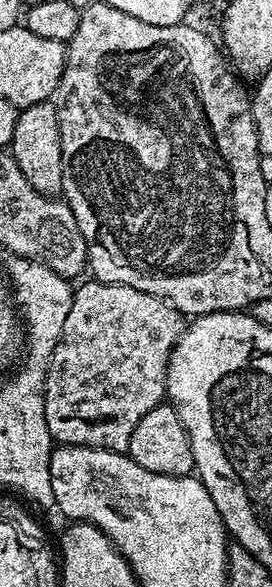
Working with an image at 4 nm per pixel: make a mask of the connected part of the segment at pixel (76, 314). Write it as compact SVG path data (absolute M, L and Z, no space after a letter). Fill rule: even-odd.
M91 282L75 288L70 313L66 313L66 325L62 325L62 337L58 337L58 345L52 354L46 384L46 419L57 444L101 447L104 451L124 453L130 445L130 433L134 433L138 421L142 421L150 409L161 406L165 398L168 358L172 356L172 348L186 326L186 319L171 303L145 291L124 283ZM143 347L148 347L148 359L144 355L136 355L136 351Z

